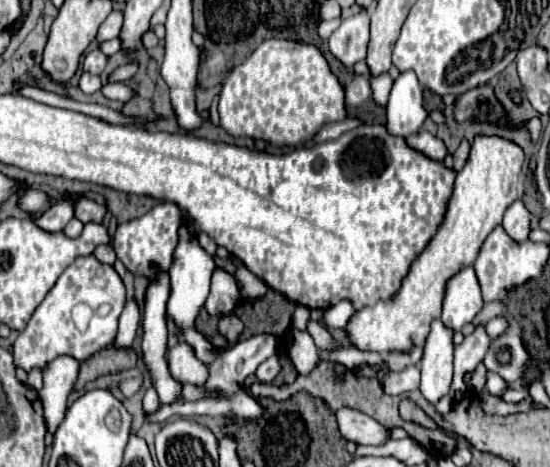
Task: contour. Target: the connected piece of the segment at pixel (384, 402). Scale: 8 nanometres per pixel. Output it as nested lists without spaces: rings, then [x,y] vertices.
[[[321,360],[319,366],[311,374],[297,376],[293,388],[295,388],[295,392],[307,390],[311,396],[325,400],[333,410],[339,410],[339,408],[355,408],[355,410],[359,410],[359,412],[363,412],[363,414],[367,414],[371,418],[377,418],[377,422],[381,422],[387,428],[395,428],[395,426],[405,428],[405,422],[403,420],[397,420],[397,402],[401,398],[409,398],[417,406],[427,404],[425,398],[419,394],[419,390],[405,392],[401,396],[389,396],[389,394],[383,392],[383,386],[381,386],[379,380],[367,380],[363,376],[357,376],[357,372],[349,372],[347,378],[345,378],[345,382],[337,382],[335,380],[335,374],[333,374],[333,362],[325,362],[325,360]]]

